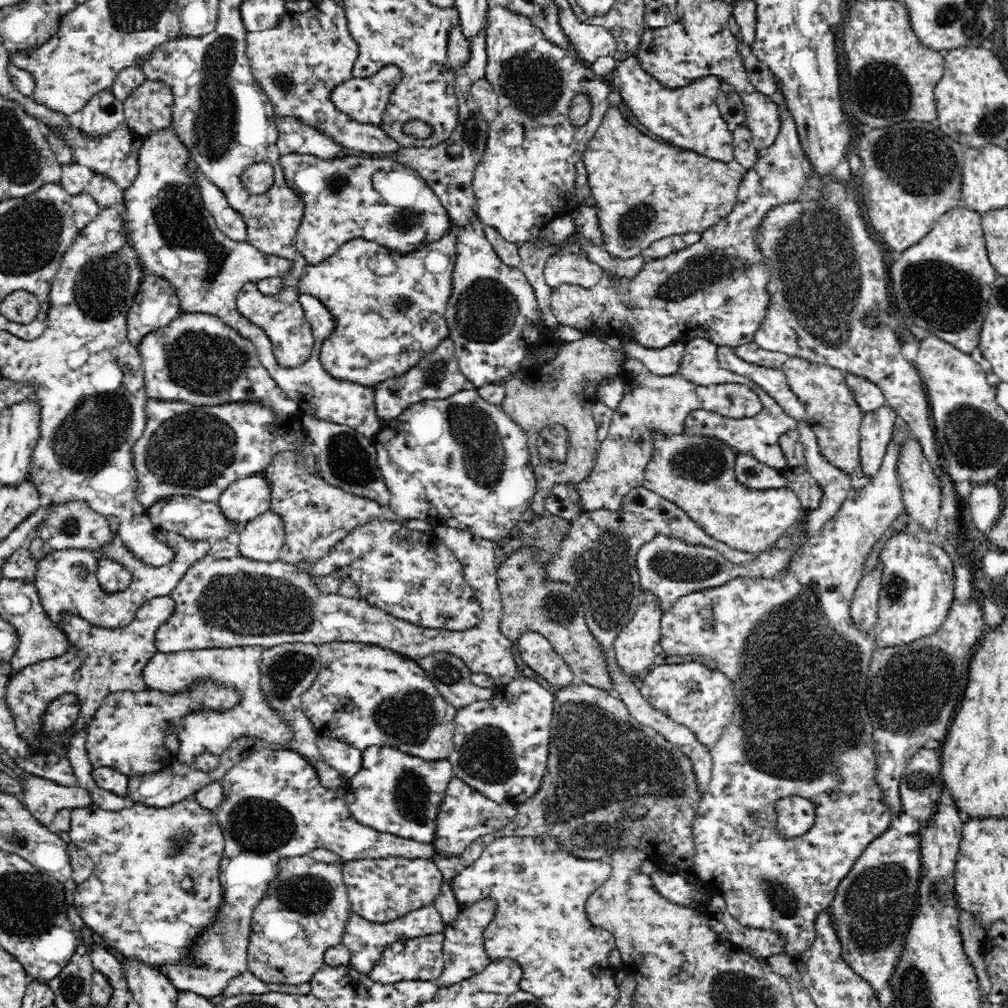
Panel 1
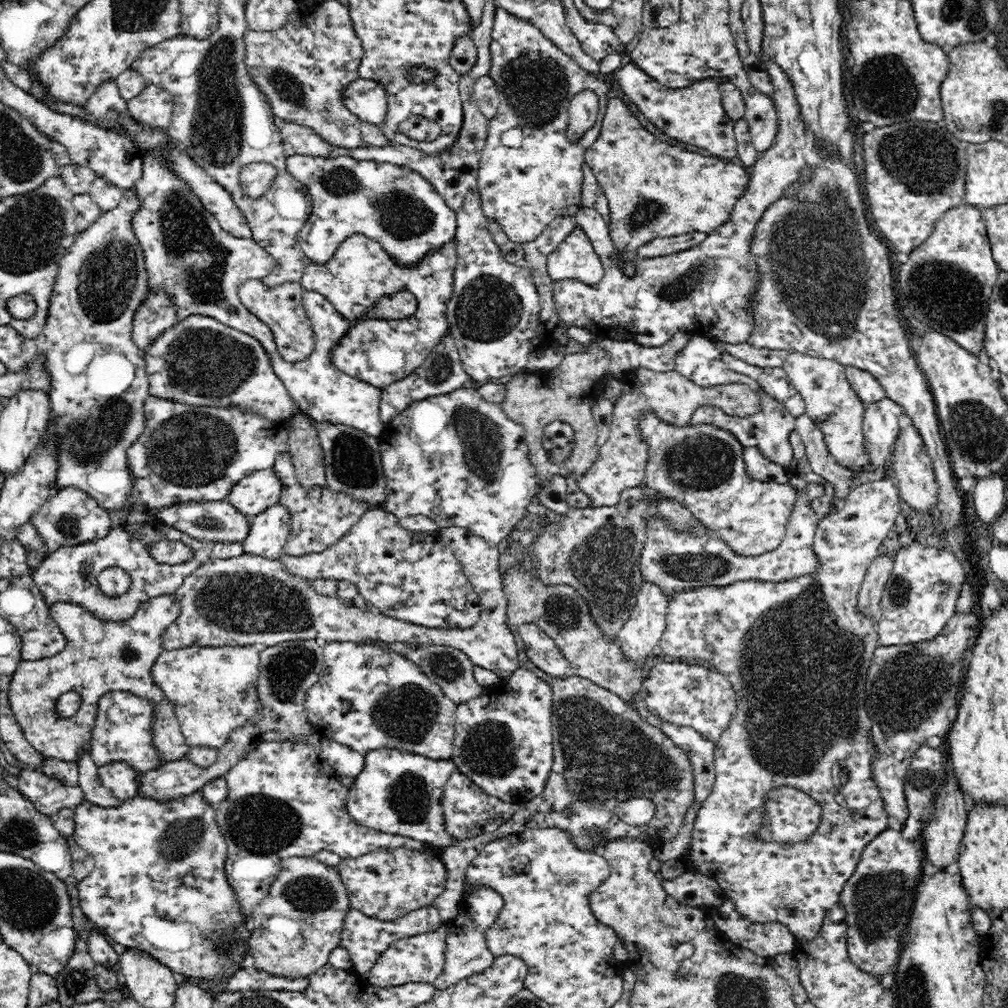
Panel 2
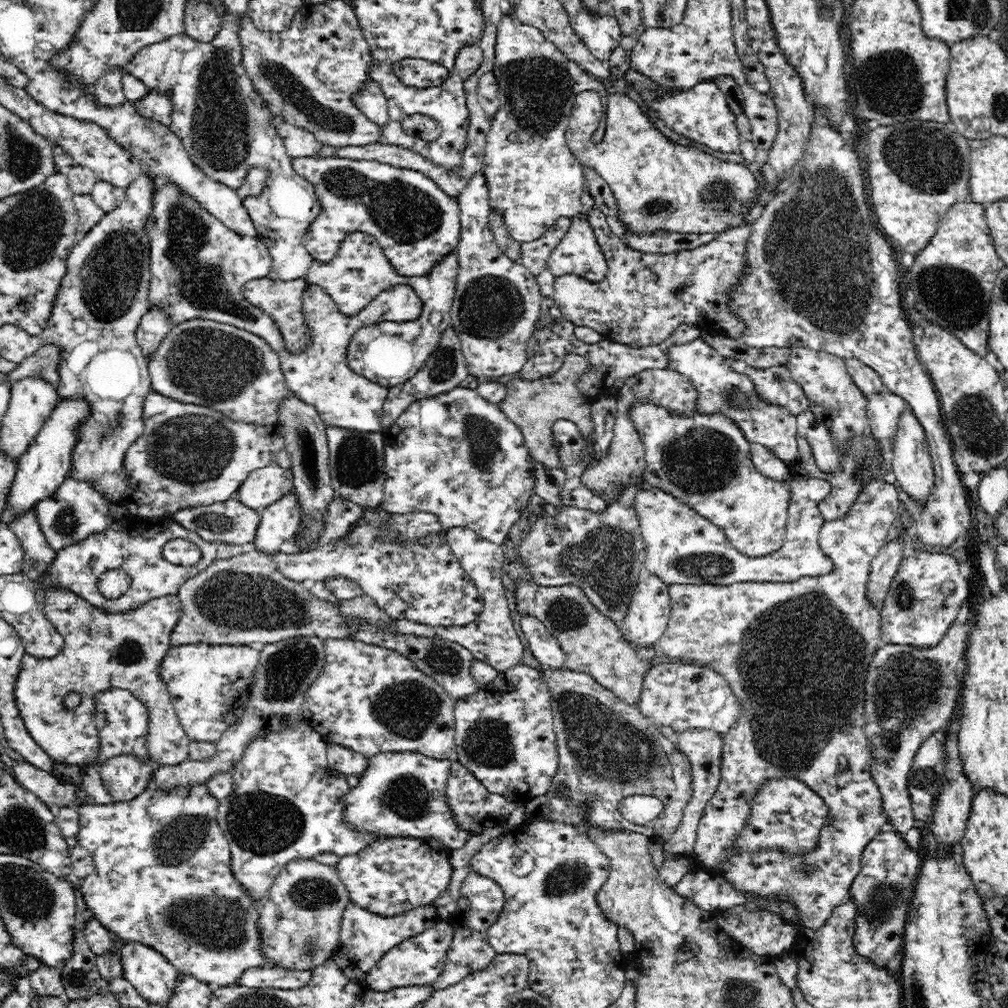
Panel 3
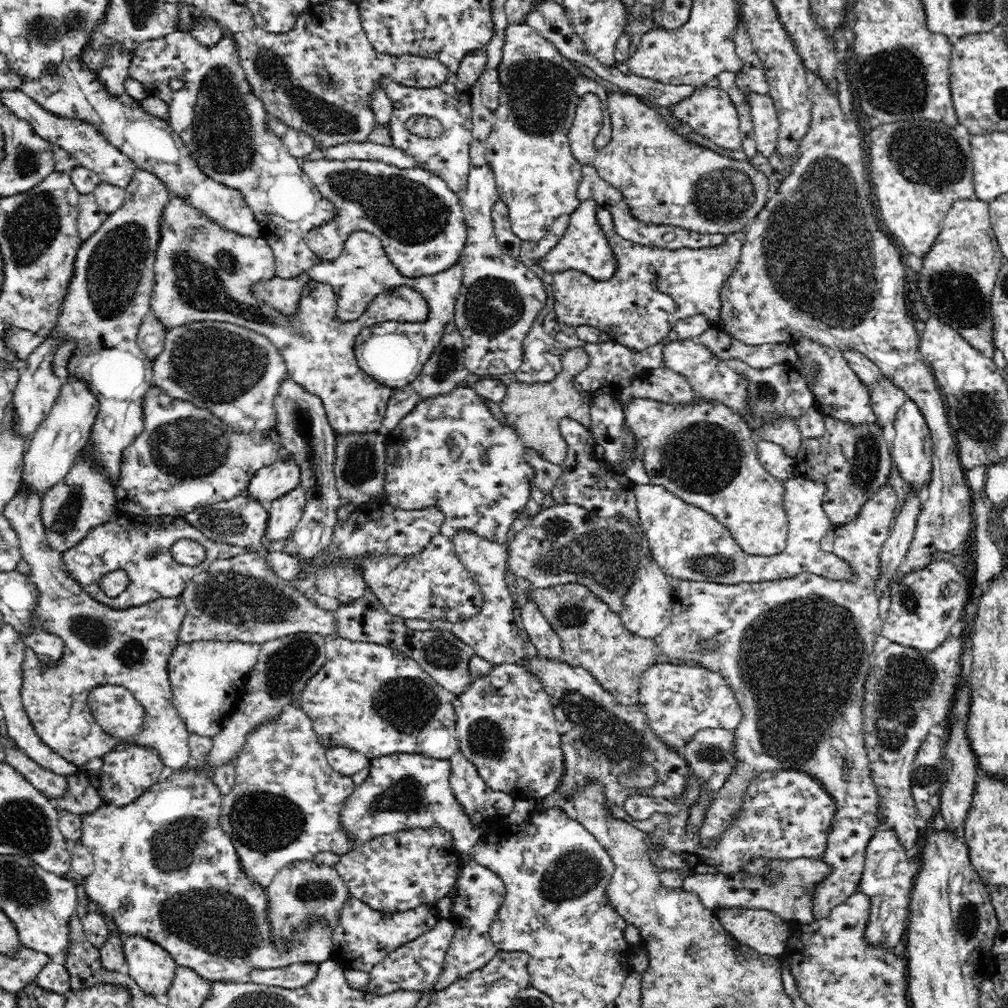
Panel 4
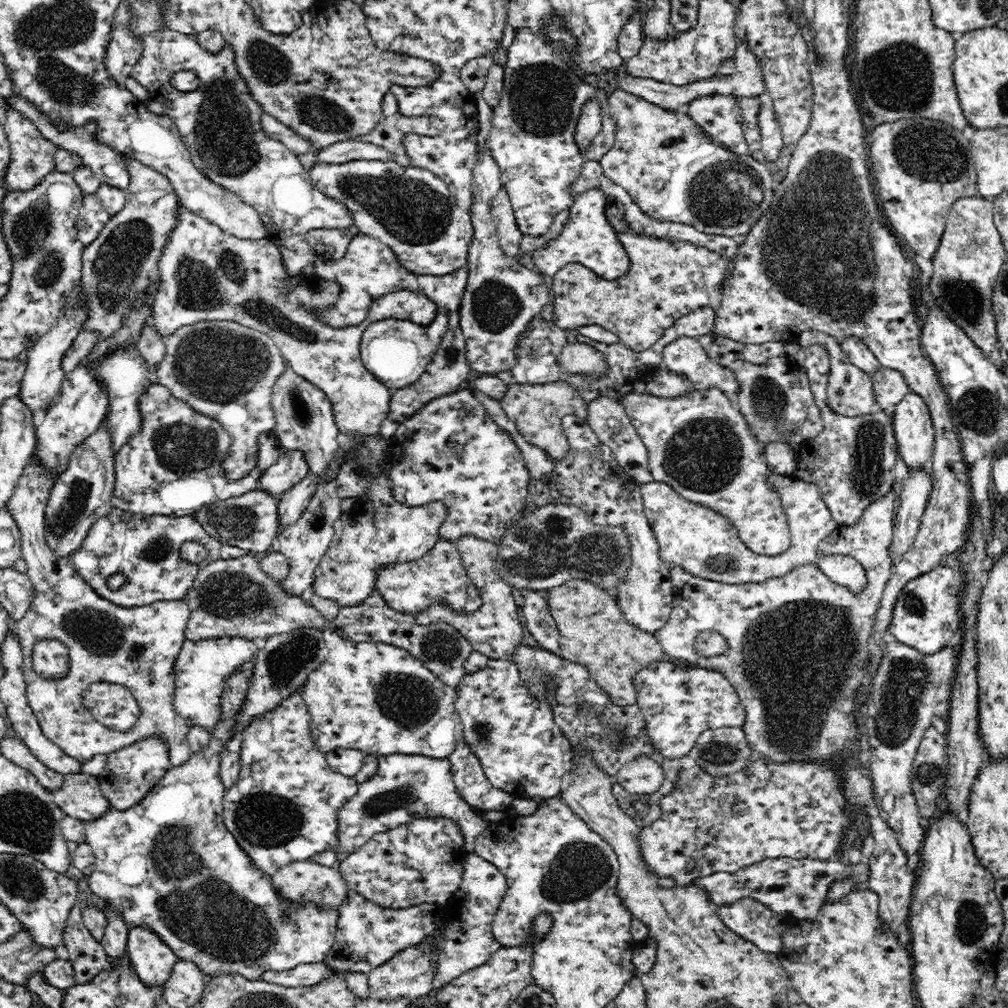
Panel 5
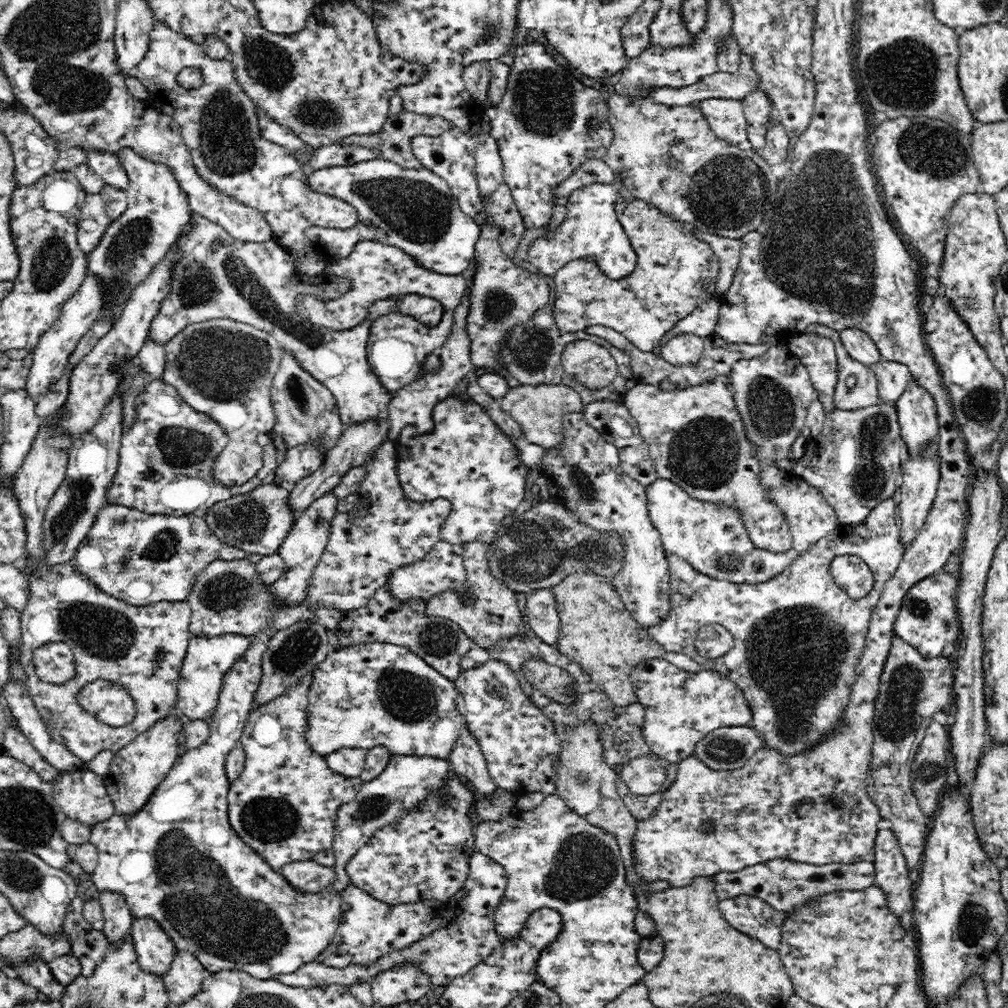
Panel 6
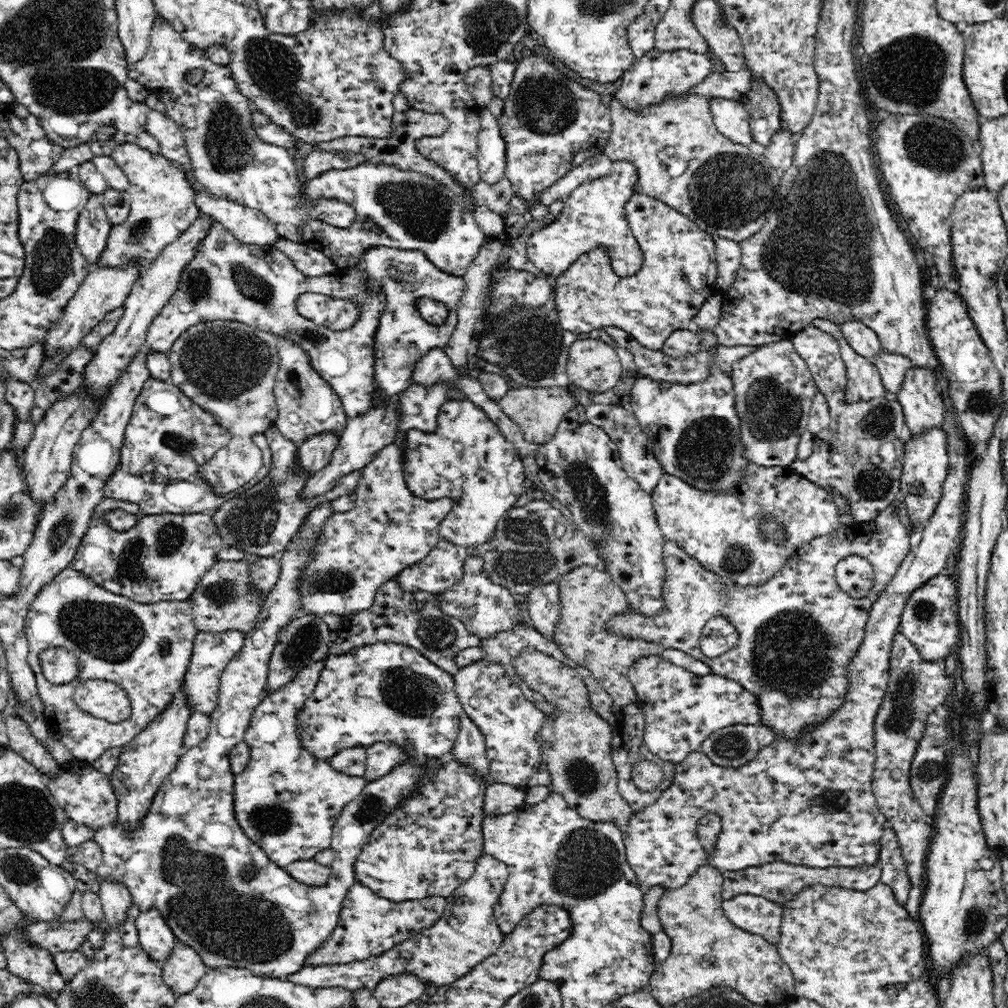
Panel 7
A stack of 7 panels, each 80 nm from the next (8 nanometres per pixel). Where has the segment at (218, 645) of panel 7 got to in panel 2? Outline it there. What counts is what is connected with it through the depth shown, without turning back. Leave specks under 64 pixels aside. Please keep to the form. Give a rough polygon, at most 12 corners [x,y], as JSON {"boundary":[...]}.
{"boundary":[[248,646],[164,650],[154,681],[189,748],[220,751],[258,710]]}

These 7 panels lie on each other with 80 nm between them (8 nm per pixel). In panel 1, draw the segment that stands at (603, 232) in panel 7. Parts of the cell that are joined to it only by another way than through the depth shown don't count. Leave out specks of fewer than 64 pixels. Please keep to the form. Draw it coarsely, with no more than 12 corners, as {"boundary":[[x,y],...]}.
{"boundary":[[571,242],[546,260],[544,279],[588,289],[604,270]]}

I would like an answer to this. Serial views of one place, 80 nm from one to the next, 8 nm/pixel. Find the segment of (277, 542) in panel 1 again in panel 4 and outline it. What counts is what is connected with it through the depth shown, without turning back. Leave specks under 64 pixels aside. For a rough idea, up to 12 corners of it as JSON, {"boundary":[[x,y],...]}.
{"boundary":[[302,483],[270,502],[267,538],[282,540],[303,515]]}

